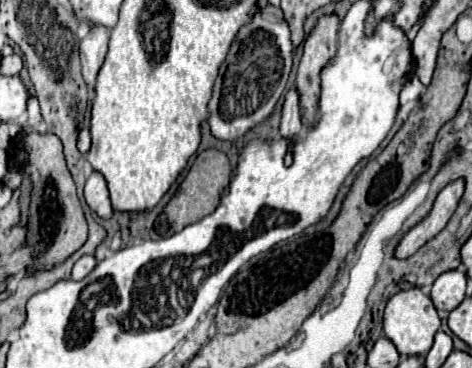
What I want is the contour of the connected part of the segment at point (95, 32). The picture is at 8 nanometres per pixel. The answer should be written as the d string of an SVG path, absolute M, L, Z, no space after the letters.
M95 24L89 34L79 42L81 52L81 66L83 66L83 78L93 88L97 72L101 68L101 62L107 54L107 42L109 42L109 30L105 26Z

